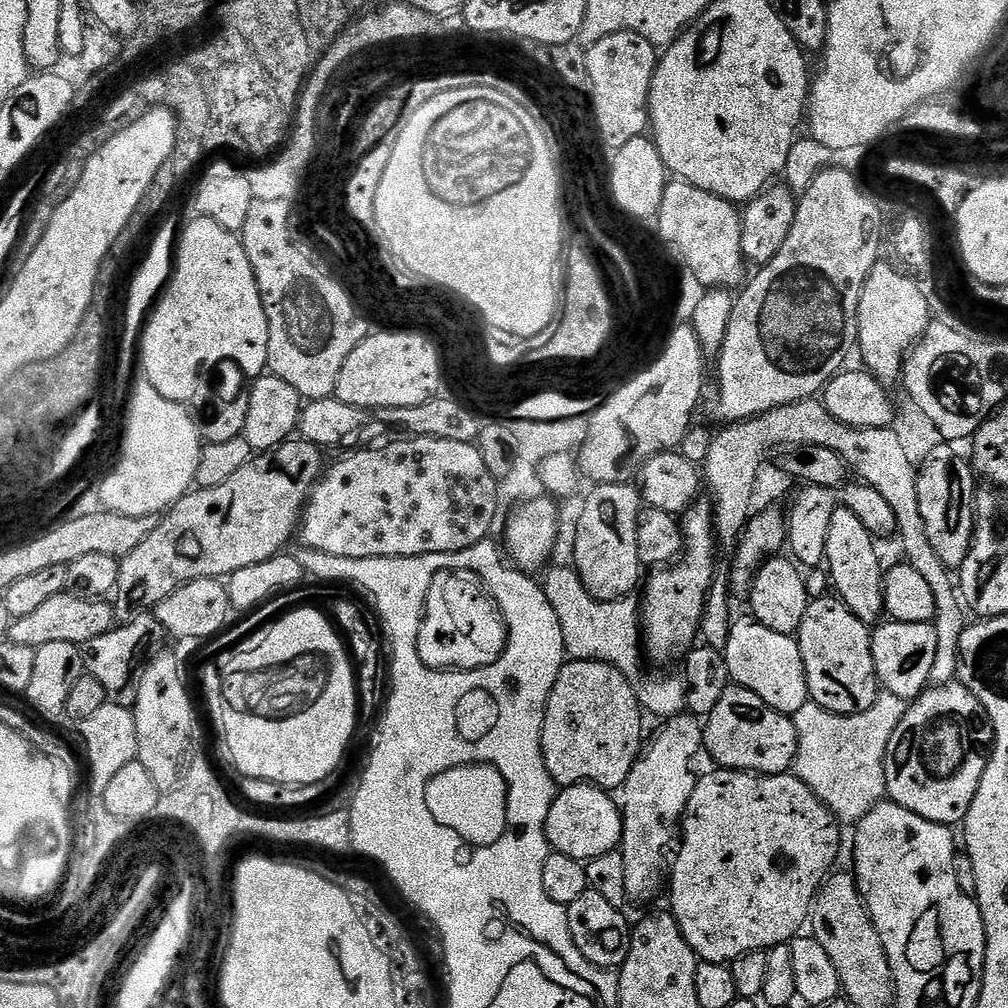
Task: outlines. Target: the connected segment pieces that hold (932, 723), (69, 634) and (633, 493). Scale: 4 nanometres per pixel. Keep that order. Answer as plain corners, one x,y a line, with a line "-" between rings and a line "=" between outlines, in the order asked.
949,682
925,688
917,700
911,701
905,707
902,722
898,722
886,746
884,773
887,799
930,822
949,826
959,825
966,818
978,794
978,786
988,765
993,743
992,723
988,720
986,710
982,702
978,702
978,698
970,694
966,685
=
65,590
62,594
54,594
39,610
26,618
13,620
8,628
7,639
18,646
41,648
46,642
70,642
83,645
90,638
98,638
98,634
106,634
114,626
114,608
107,599
89,598
83,594
73,594
=
631,483
597,484
591,490
593,492
585,498
584,509
576,520
576,541
572,544
571,563
586,591
596,600
631,597
642,584
642,565
638,558
641,493

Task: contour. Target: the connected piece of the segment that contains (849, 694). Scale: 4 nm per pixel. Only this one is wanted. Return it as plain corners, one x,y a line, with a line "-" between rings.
824,596
821,600
813,599
809,603
806,618
802,618
802,626
798,633
808,695
811,703
822,706
828,712
843,716
862,714
870,710
870,706
874,706
878,695
878,681
872,657
872,632
869,625
863,624
839,598
829,596

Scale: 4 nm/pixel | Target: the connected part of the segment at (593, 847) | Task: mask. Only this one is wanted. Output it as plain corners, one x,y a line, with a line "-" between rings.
582,783
557,791
556,800
550,806
550,814
544,823
544,833
552,852
561,852
570,858
587,862
607,852
617,851
623,838
621,805
611,800
605,789
595,784

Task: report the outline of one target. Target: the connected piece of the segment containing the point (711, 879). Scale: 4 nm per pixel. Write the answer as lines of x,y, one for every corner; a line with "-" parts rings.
722,767
715,771
697,779
683,814
684,841
670,871
670,911
703,963
728,964
747,952
789,943
809,923
816,891
837,867
842,824
794,774
762,776

